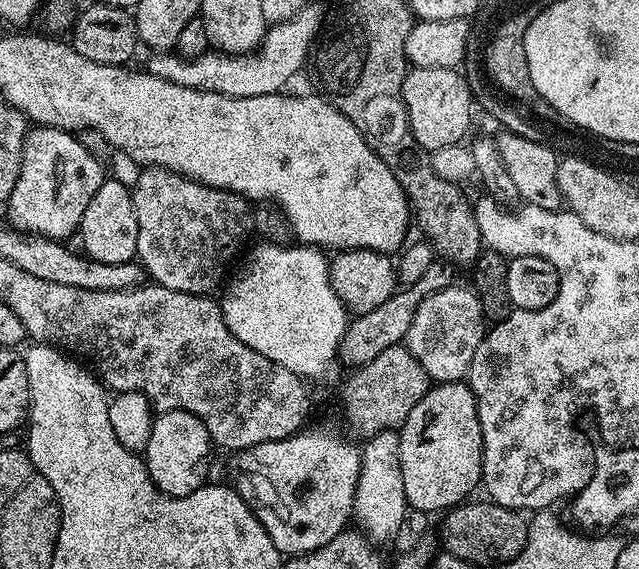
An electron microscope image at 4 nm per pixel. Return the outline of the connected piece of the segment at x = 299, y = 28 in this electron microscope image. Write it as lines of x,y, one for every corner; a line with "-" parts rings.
308,2
294,18
281,24
272,24
260,47
251,54
230,56
226,52
209,50
193,60
183,60
181,56
172,52
162,52
153,55
152,61
146,64
146,68
158,78
166,78
166,82
174,82
178,86
190,86
194,90
217,92
234,98
254,98
258,94
274,94
287,89
288,79
303,66
307,56
309,59
321,35
319,32
323,24
323,10
318,5

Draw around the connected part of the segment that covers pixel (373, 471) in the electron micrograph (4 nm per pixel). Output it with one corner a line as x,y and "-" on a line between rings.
393,430
379,432
363,441
360,453
360,473
358,486
354,494
352,515
355,523
365,536
377,545
392,540
400,532
404,524
404,515
410,512
410,505
402,486
402,470
400,469
400,433

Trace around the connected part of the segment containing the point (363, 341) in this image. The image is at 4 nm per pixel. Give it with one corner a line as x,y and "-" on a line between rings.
435,262
418,282
408,287
401,287
393,296
386,298
382,306
374,306
374,310
359,313
344,331
343,363
345,360
346,363
352,364
351,366
359,366
378,358
378,354
382,354
382,350
390,350
390,346
403,344
406,330
410,330
410,322
414,322
414,312
418,310
420,303
431,292
453,287
452,272
454,272
453,265
447,262

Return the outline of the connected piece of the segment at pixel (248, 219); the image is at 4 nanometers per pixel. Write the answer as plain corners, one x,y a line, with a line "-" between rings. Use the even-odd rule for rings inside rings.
148,166
141,172
144,173
137,178
136,184
131,185
131,190
134,214
138,218
136,254
144,266
145,273
155,283
172,292
185,292
195,296
215,293
215,288
219,289
225,279
224,271
227,270
228,263
236,255
237,257
241,255
240,247
243,246
244,239
250,236
254,212
249,201
233,192
211,188
165,168

